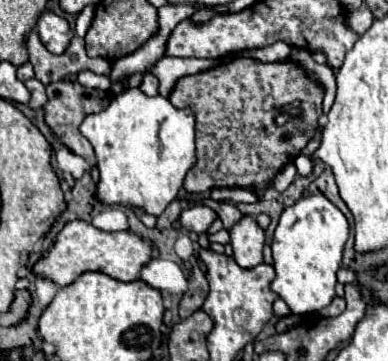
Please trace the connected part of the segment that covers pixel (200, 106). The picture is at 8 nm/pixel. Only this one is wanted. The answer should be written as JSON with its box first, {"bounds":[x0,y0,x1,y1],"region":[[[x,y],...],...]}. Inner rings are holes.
{"bounds":[169,57,323,197],"region":[[[235,57],[227,63],[217,65],[215,69],[181,77],[173,87],[169,101],[179,109],[191,109],[191,113],[195,115],[197,161],[187,173],[183,187],[189,193],[207,193],[215,187],[253,187],[255,193],[263,197],[263,191],[269,185],[269,181],[287,163],[291,163],[307,145],[307,141],[319,131],[317,119],[321,115],[323,85],[309,77],[309,73],[303,67],[299,67],[299,63],[289,59],[263,63],[251,57]],[[293,101],[297,101],[299,105],[289,109],[289,121],[285,125],[277,125],[275,119],[279,111],[285,111],[285,107]]]}

